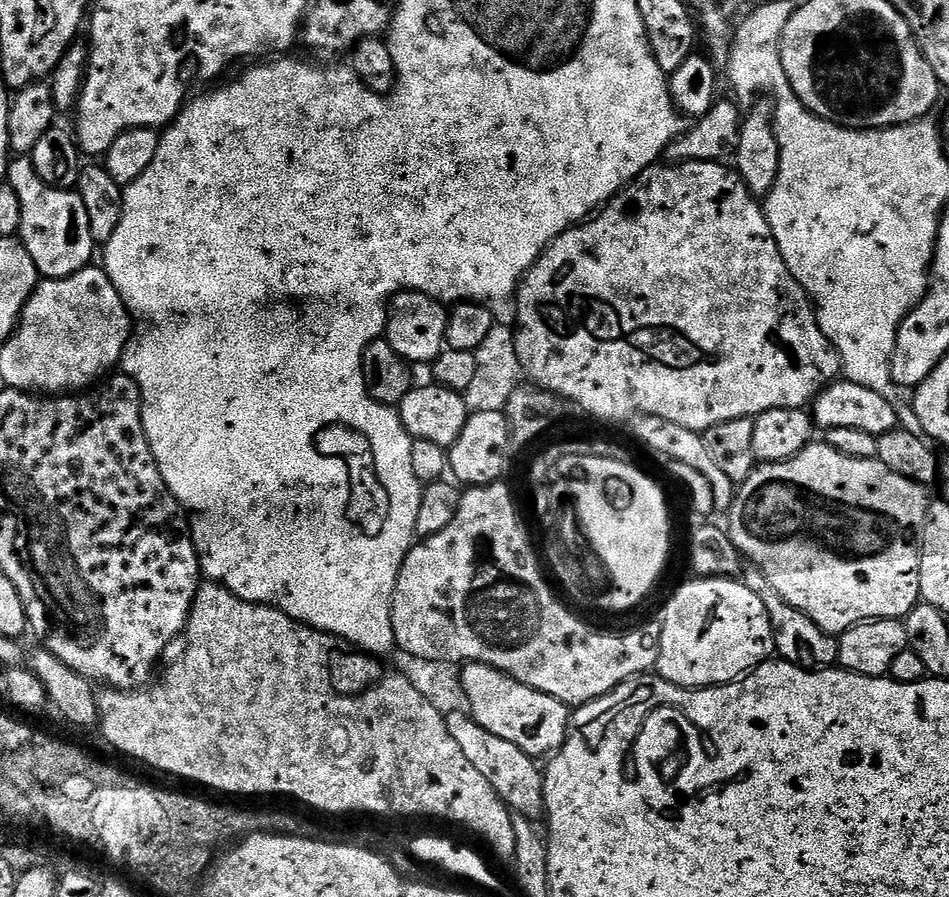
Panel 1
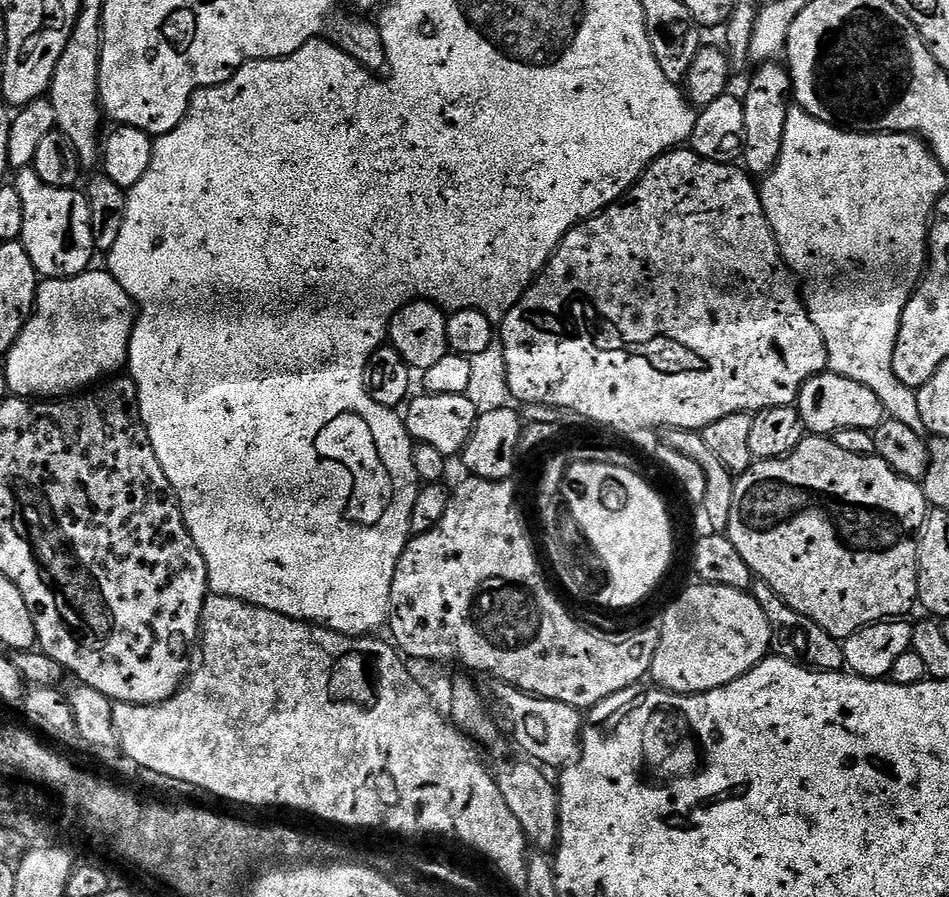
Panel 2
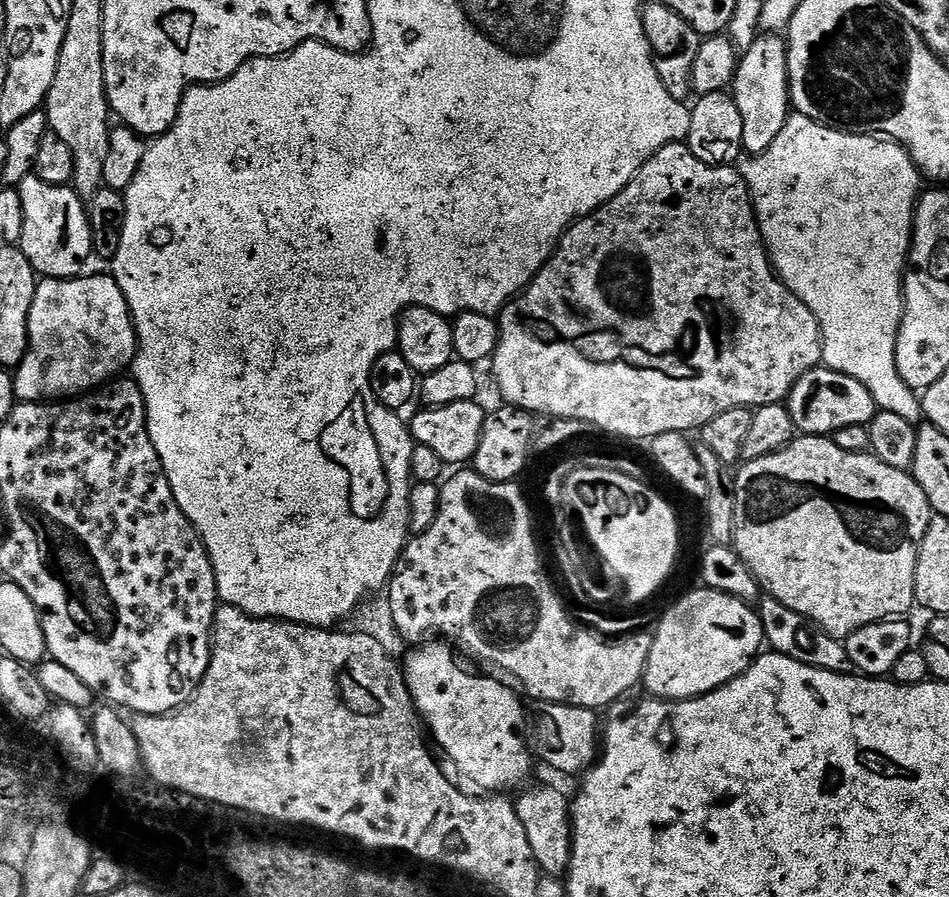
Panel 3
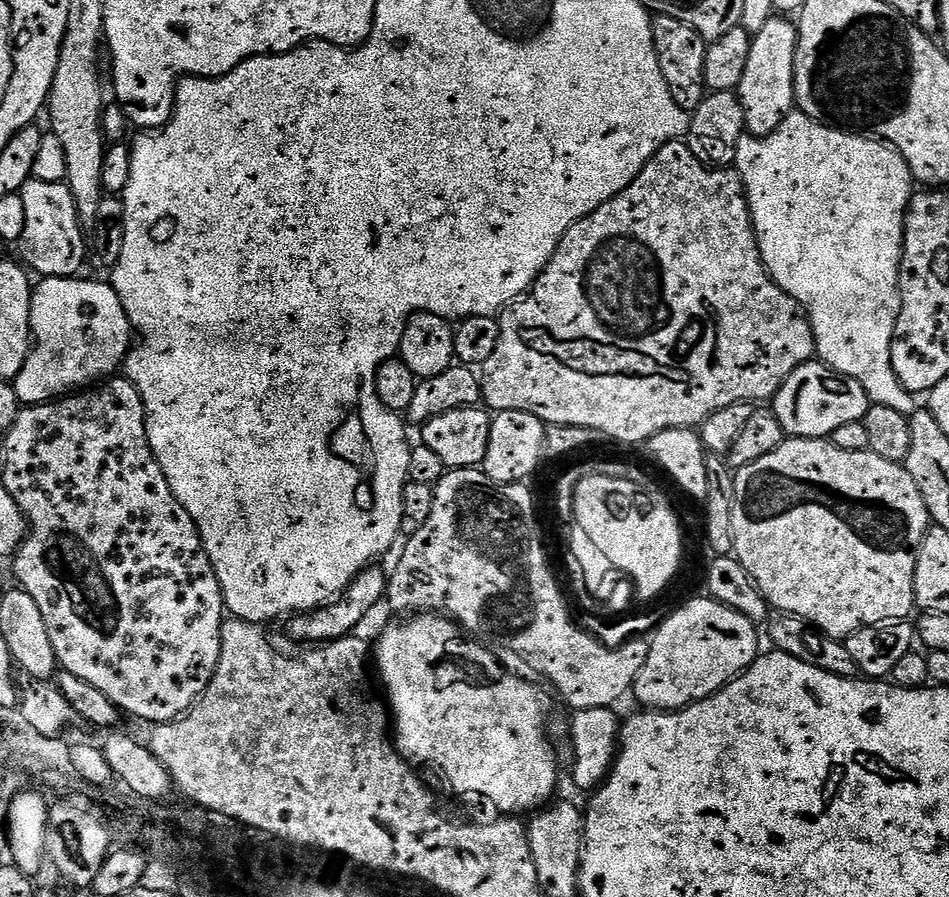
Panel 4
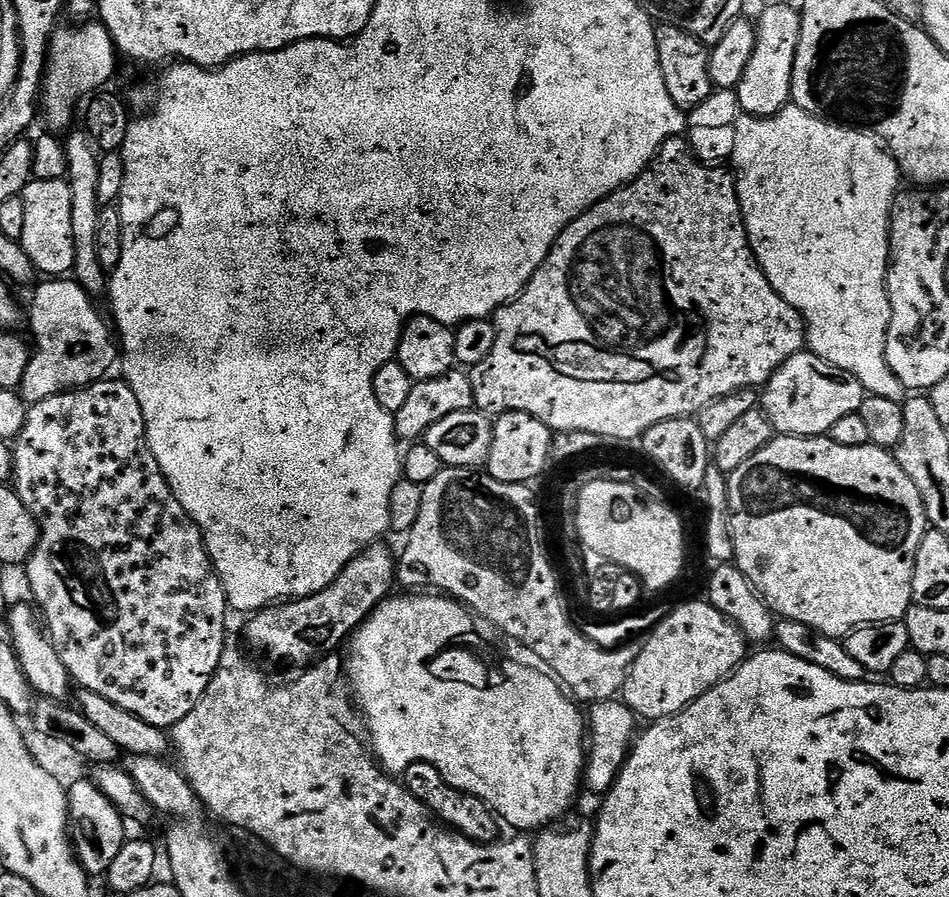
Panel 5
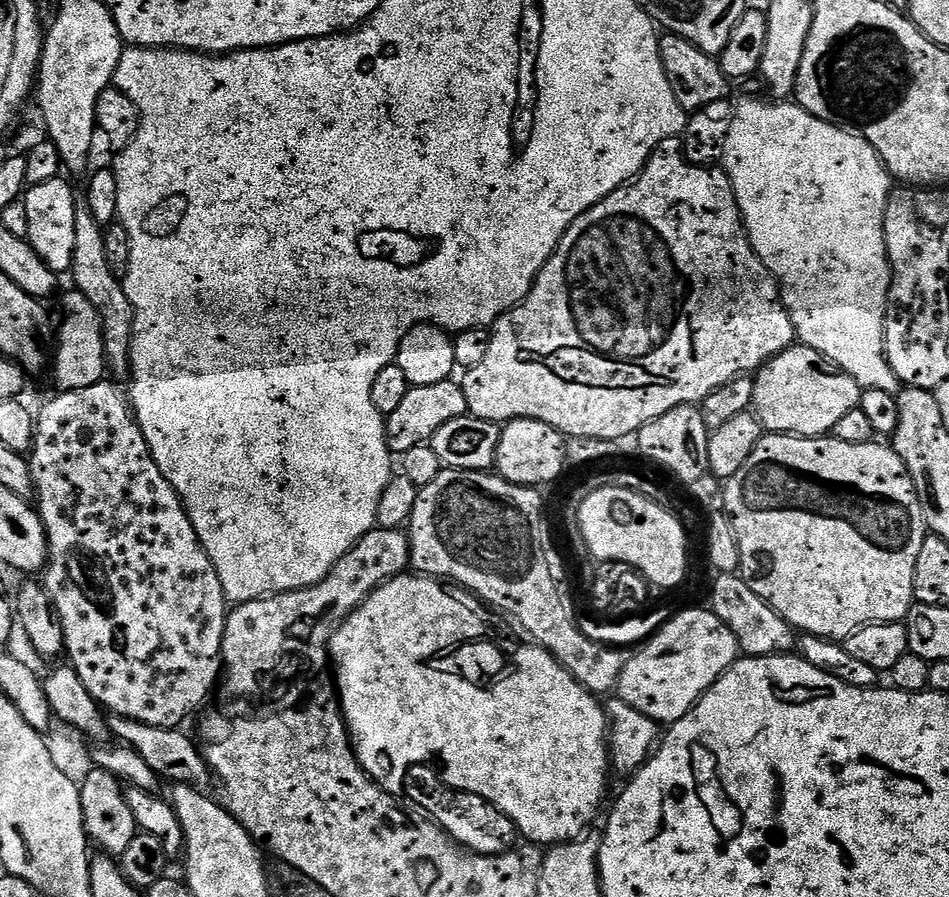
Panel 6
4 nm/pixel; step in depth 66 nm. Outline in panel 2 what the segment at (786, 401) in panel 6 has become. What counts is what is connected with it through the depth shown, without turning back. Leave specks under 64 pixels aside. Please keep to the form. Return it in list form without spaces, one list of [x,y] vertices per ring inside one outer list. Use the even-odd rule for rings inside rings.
[[[831,370],[821,372],[804,384],[800,391],[798,407],[805,429],[818,436],[831,437],[832,433],[847,428],[872,432],[886,419],[882,402],[874,398],[871,390],[866,390],[862,382],[854,382]]]

